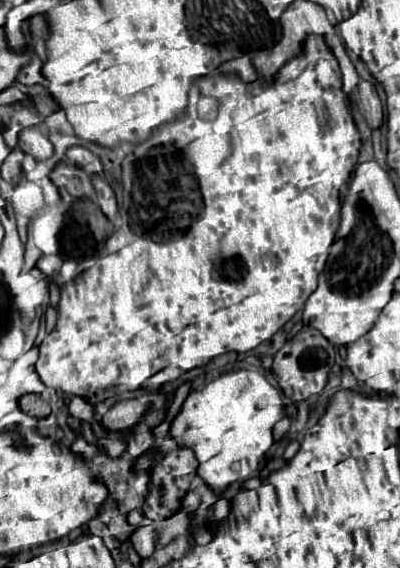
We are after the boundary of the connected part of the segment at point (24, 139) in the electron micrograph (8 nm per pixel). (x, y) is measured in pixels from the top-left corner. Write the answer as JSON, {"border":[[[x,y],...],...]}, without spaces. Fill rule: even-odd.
{"border":[[[37,126],[21,130],[19,148],[25,154],[31,154],[35,160],[47,160],[53,156],[53,144],[47,140],[47,136],[41,134],[41,130]]]}

